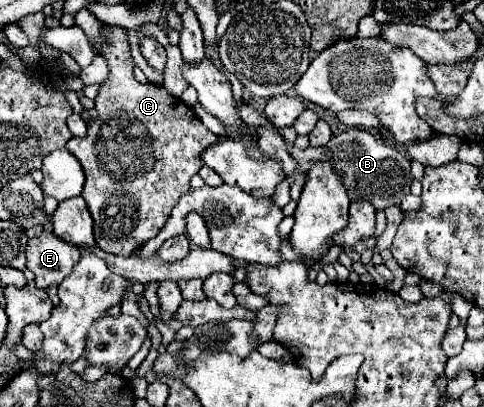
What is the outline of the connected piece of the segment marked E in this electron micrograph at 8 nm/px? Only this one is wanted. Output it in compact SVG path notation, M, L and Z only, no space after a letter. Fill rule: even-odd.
M42 233L26 245L26 267L34 273L34 283L38 289L60 285L60 281L72 273L78 257L80 249L62 241L54 233Z

